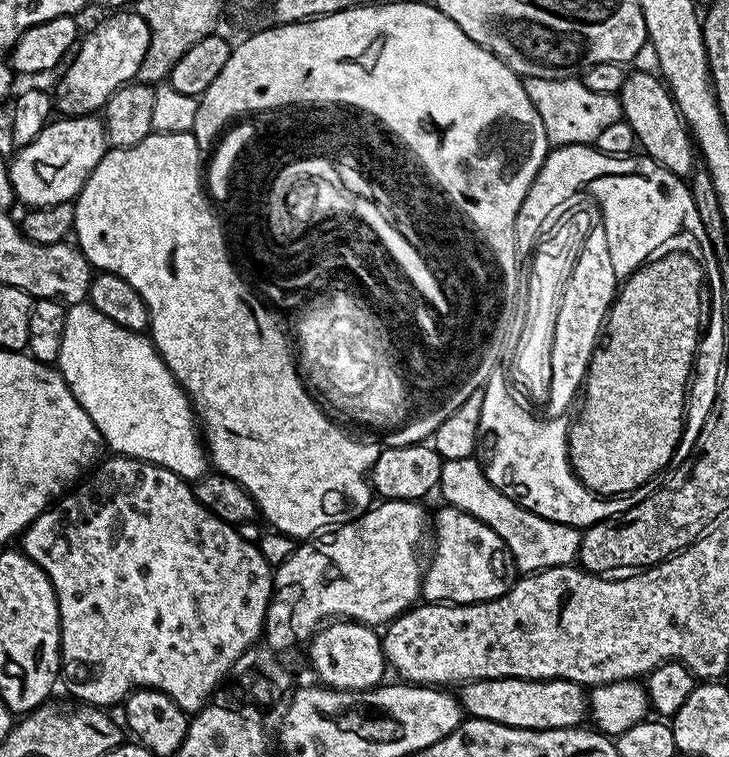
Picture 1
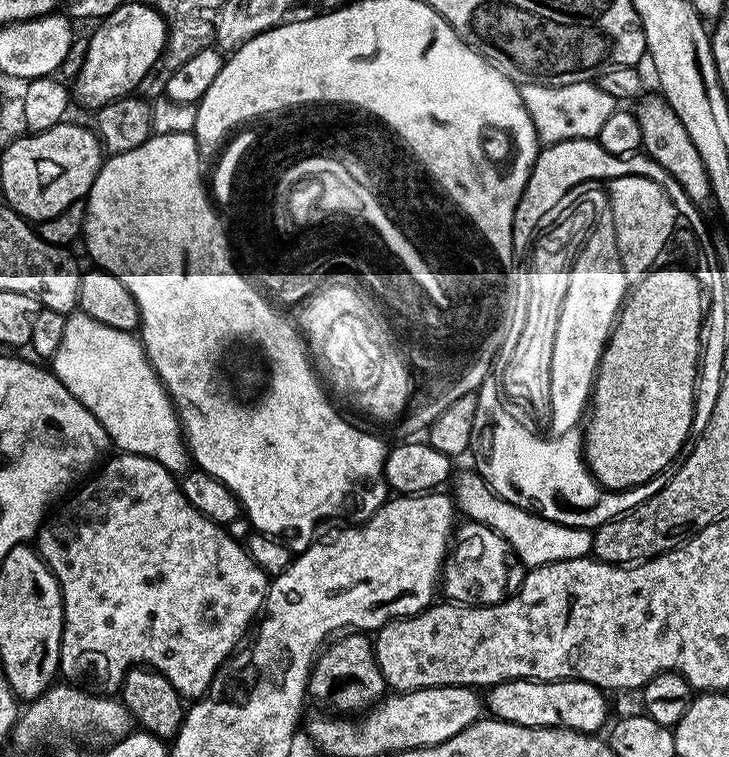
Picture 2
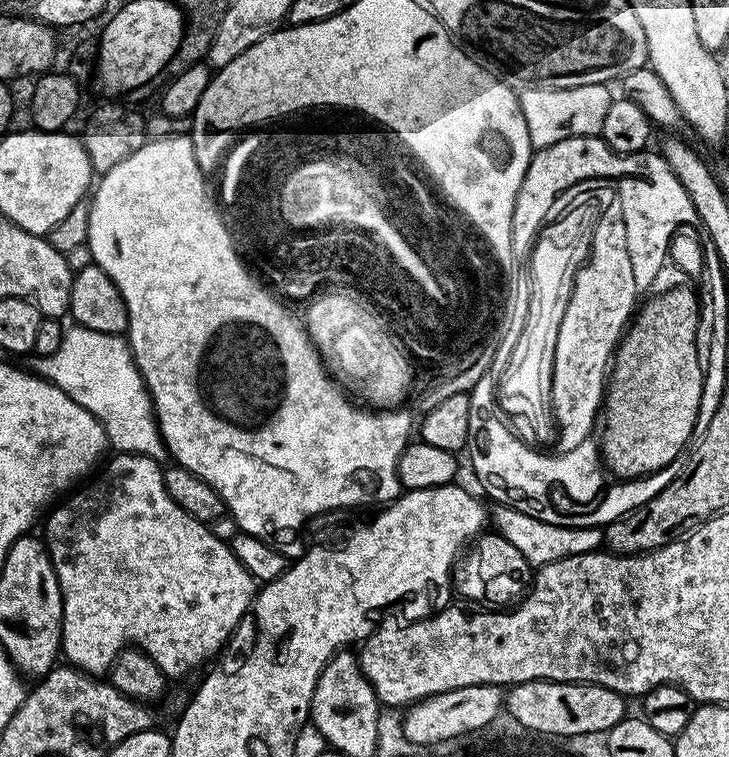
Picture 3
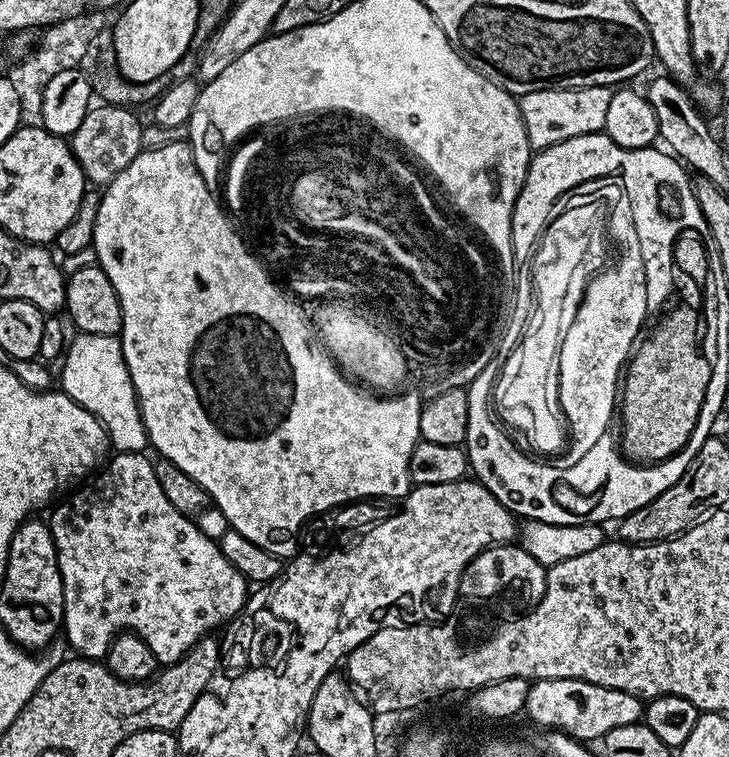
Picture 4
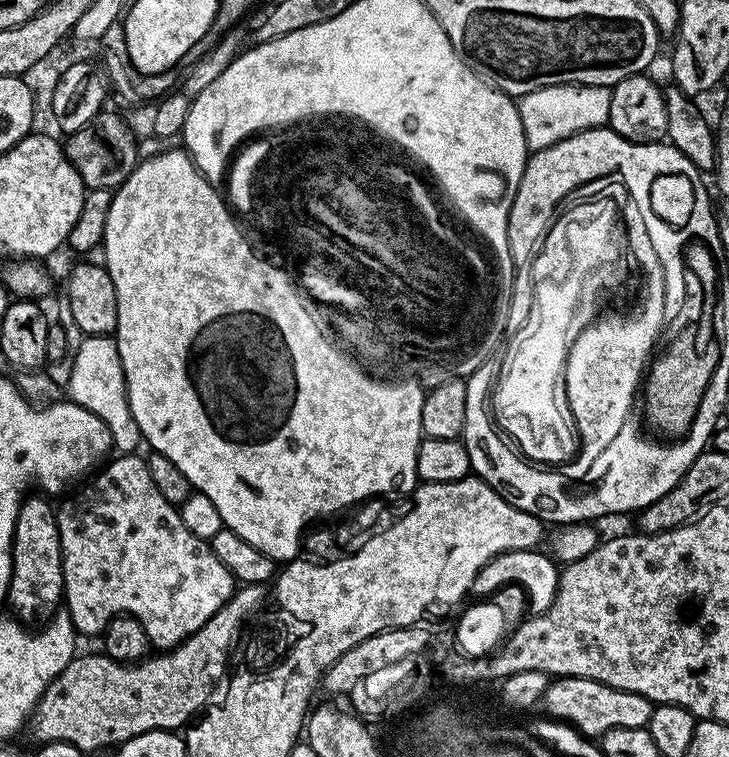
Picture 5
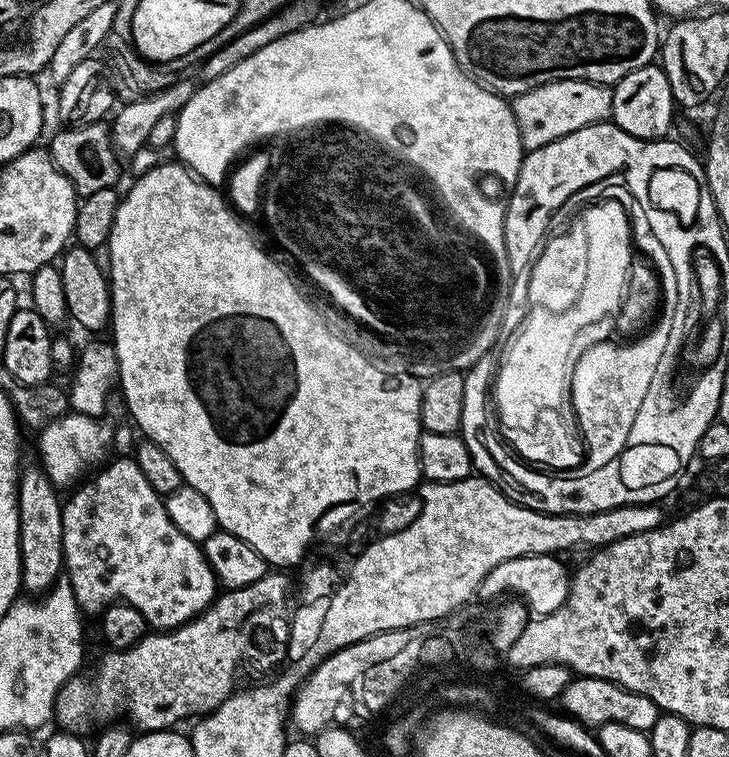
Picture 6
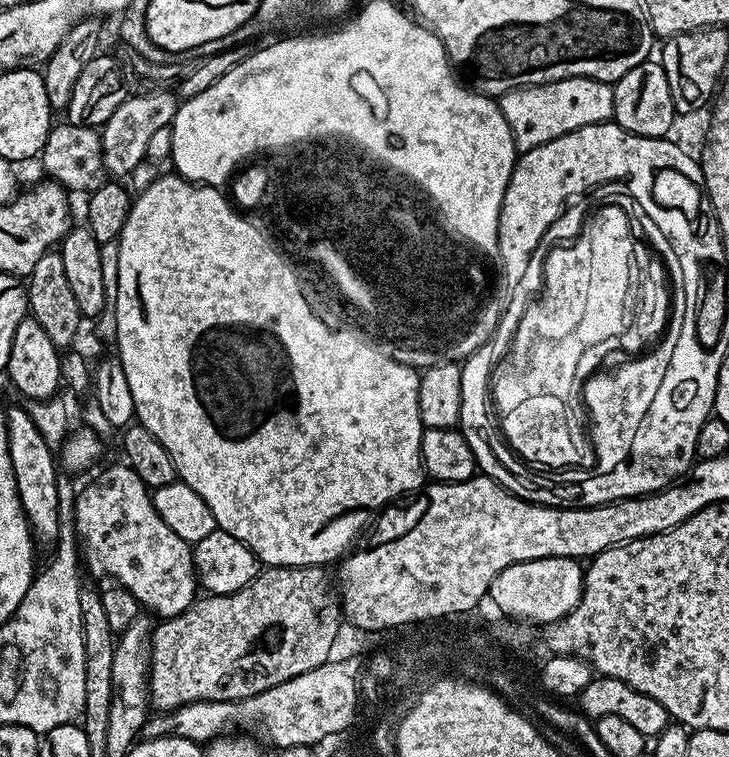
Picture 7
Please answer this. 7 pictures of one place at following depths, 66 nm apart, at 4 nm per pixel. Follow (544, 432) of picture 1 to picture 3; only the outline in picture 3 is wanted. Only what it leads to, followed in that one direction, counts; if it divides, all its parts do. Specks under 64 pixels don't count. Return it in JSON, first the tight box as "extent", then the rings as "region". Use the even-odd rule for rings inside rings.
{"extent":[466,370,685,528],"region":[[[489,370],[486,374],[482,374],[482,378],[478,378],[470,393],[470,434],[466,457],[468,456],[469,462],[472,463],[472,472],[476,475],[477,482],[488,491],[489,501],[497,500],[495,502],[497,505],[513,508],[522,514],[530,514],[530,518],[538,518],[554,526],[600,528],[612,524],[621,516],[633,512],[638,506],[650,502],[650,498],[666,490],[666,486],[670,486],[670,482],[674,482],[674,478],[682,474],[682,466],[685,462],[683,455],[674,458],[674,462],[670,462],[662,470],[651,472],[649,476],[640,476],[636,480],[616,479],[606,471],[597,445],[591,439],[584,440],[582,446],[569,452],[549,454],[547,451],[537,450],[531,443],[523,444],[504,425],[503,419],[505,420],[505,417],[498,411],[498,376],[495,371]]]}

